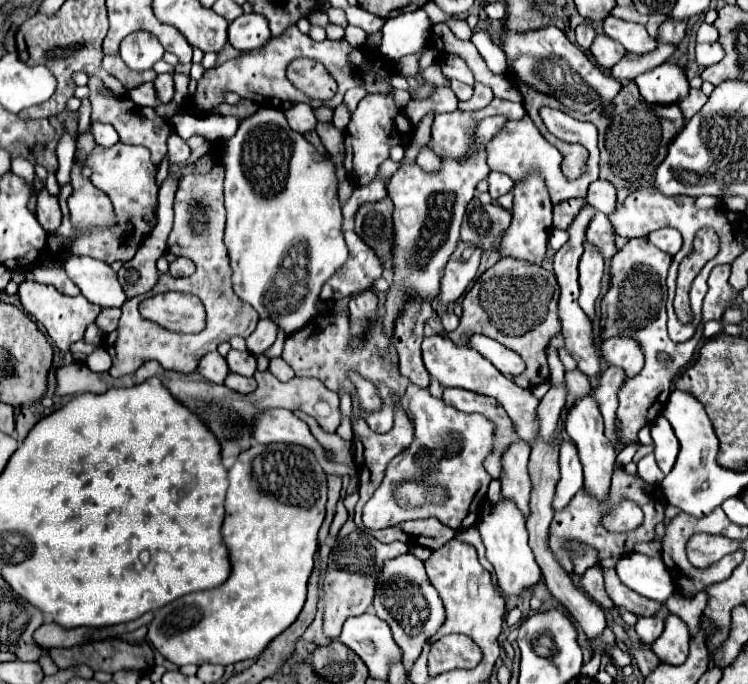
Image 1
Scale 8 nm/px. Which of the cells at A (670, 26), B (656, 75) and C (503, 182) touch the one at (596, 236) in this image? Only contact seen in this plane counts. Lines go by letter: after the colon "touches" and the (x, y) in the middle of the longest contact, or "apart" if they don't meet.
A: apart
B: apart
C: apart

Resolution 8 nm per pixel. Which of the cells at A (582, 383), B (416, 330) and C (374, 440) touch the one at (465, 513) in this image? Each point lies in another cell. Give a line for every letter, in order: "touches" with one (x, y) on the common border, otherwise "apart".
A: apart
B: touches (418, 386)
C: touches (386, 469)

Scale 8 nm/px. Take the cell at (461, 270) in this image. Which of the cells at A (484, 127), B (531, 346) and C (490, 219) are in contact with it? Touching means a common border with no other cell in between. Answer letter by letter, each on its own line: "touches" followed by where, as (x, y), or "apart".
A: touches (444, 267)
B: touches (467, 290)
C: touches (473, 243)

